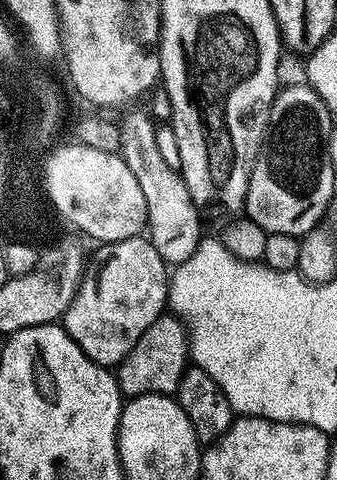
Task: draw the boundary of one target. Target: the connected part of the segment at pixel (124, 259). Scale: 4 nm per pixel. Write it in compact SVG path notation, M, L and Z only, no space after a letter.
M137 237L107 244L108 260L97 275L85 274L65 313L62 326L100 367L115 368L138 345L142 333L169 306L170 271L151 238Z

